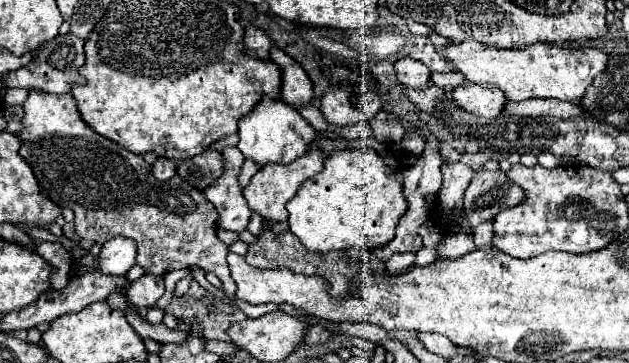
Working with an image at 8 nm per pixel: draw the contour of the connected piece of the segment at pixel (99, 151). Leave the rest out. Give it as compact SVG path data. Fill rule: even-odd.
M28 92L28 98L22 104L24 118L22 118L22 130L18 132L20 138L20 156L30 164L34 176L38 182L48 190L50 198L60 204L74 210L74 224L76 234L84 240L104 244L114 236L128 236L134 238L140 246L140 258L136 260L146 272L150 274L166 274L172 270L182 270L188 266L200 266L206 272L214 272L226 290L226 296L250 318L260 318L272 310L276 310L276 304L250 304L250 302L238 302L234 298L236 282L230 276L230 268L226 262L228 246L216 236L216 208L212 202L206 200L206 196L200 190L194 190L188 182L174 176L168 182L156 182L150 174L150 166L144 162L142 156L132 154L124 150L122 146L106 140L104 136L96 134L90 126L84 124L80 118L80 112L76 108L76 100L72 94L62 96L50 96L46 92Z

